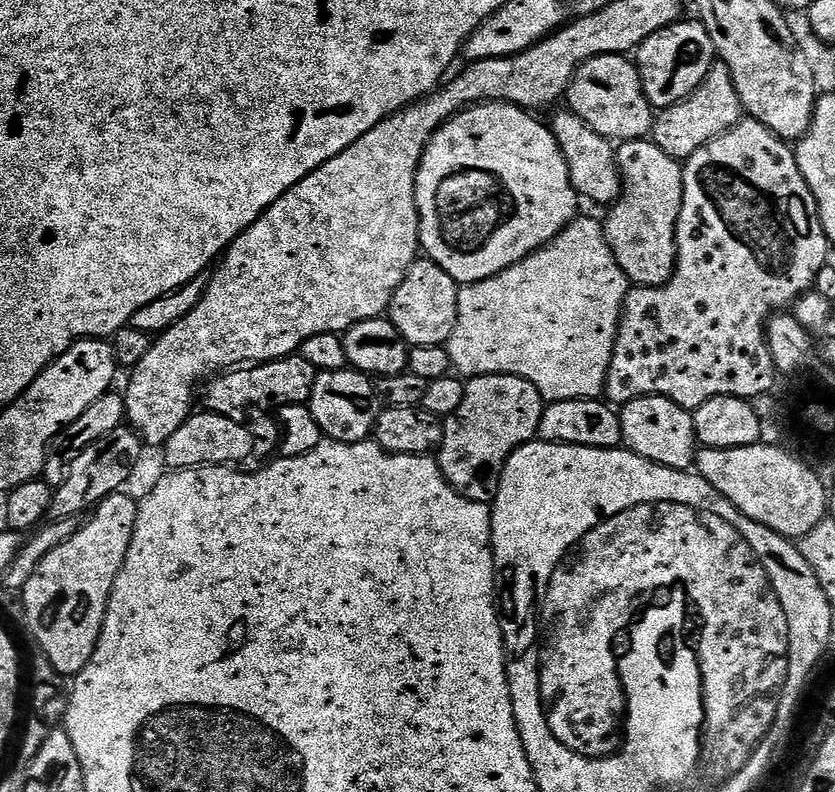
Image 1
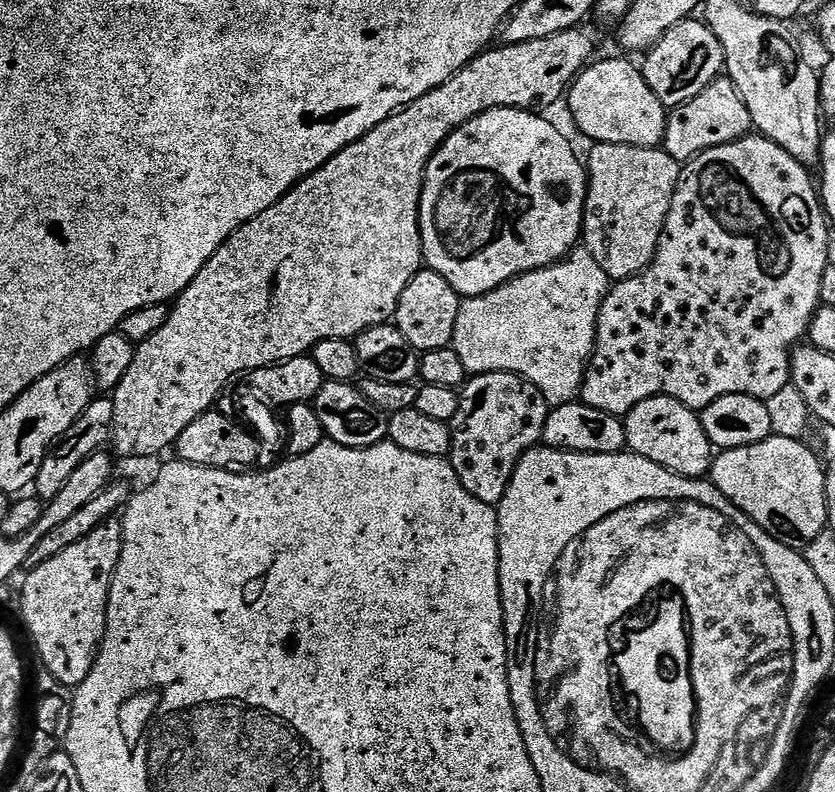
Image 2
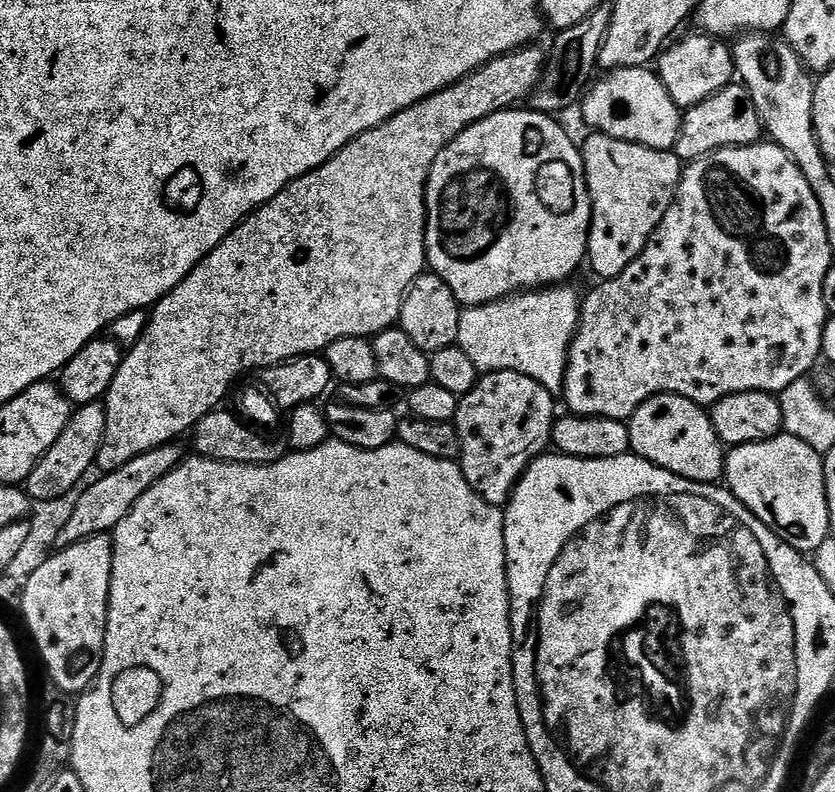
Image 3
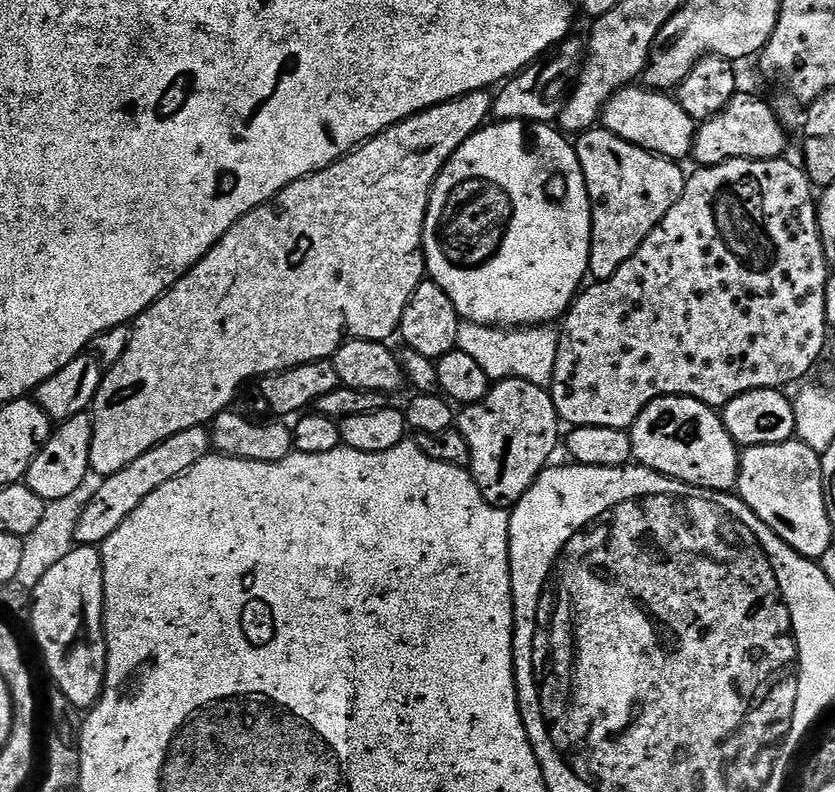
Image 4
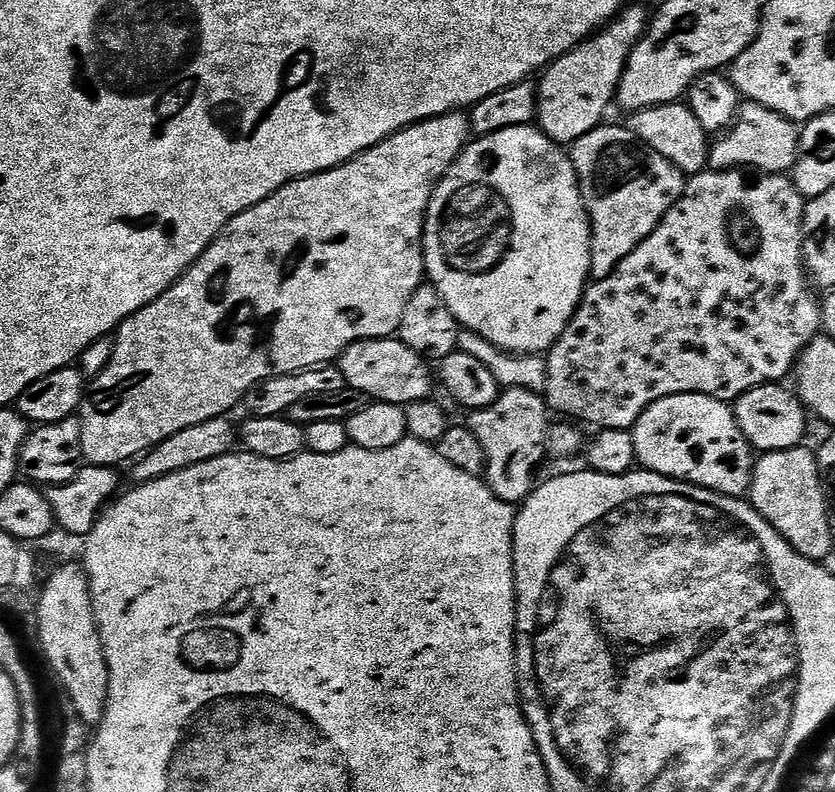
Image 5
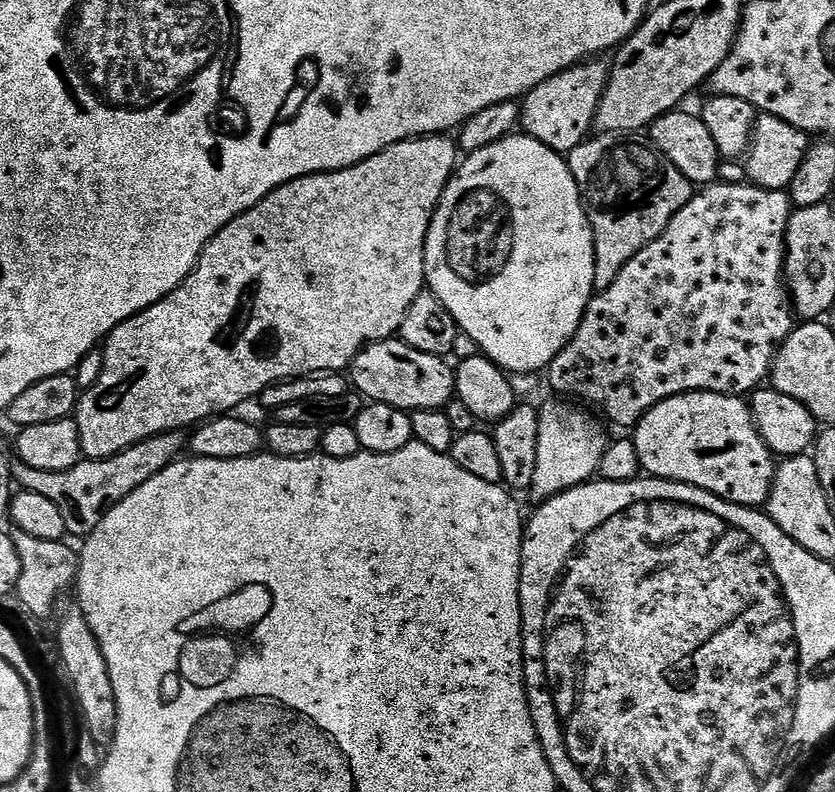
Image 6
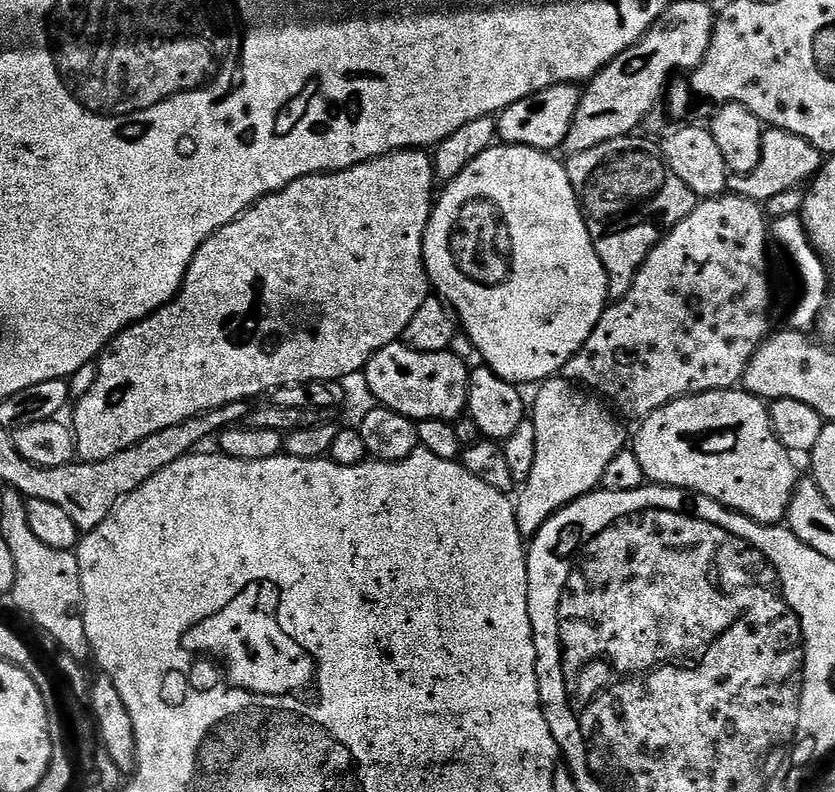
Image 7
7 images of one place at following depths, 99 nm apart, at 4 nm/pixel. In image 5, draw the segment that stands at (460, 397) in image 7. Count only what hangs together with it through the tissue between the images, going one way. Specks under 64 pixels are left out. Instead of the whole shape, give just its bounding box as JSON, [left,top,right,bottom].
[338,338,434,407]

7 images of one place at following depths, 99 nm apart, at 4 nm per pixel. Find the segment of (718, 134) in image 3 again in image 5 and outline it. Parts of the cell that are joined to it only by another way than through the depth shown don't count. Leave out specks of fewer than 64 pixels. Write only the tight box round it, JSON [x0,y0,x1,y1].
[708,103,800,174]

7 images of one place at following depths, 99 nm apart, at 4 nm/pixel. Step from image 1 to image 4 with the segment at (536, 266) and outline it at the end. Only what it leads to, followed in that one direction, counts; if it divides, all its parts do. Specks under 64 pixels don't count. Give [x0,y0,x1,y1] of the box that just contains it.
[459,323,560,388]

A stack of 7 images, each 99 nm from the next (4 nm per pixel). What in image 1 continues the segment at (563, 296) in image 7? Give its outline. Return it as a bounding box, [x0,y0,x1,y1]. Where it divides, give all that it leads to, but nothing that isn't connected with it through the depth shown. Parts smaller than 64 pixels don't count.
[416,102,582,285]

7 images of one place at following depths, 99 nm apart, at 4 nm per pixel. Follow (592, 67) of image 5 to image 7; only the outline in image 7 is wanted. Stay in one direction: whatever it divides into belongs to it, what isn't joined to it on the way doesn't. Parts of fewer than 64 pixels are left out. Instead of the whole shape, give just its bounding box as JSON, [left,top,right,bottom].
[496,84,581,154]

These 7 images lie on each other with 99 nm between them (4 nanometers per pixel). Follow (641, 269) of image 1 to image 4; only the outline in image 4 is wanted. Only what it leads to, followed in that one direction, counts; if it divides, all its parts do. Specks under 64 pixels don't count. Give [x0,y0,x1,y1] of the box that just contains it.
[574,126,686,282]

